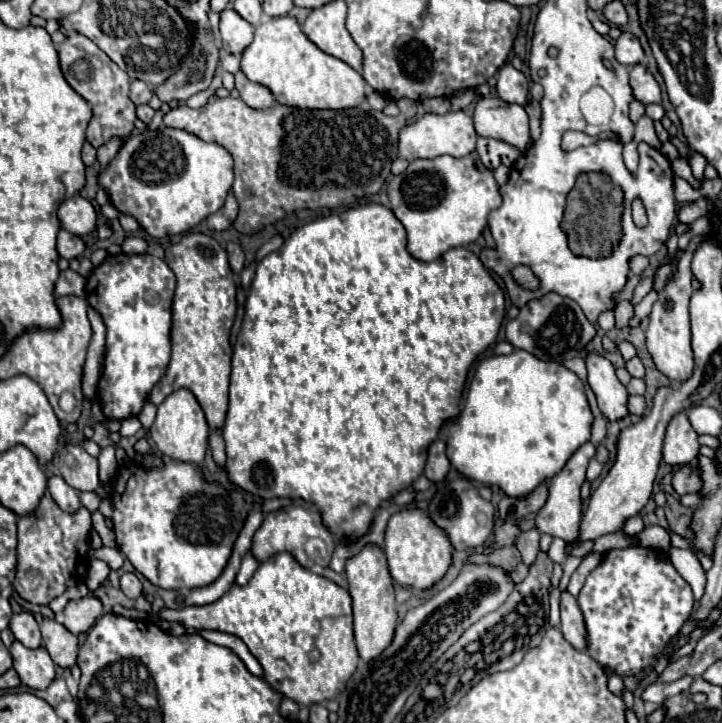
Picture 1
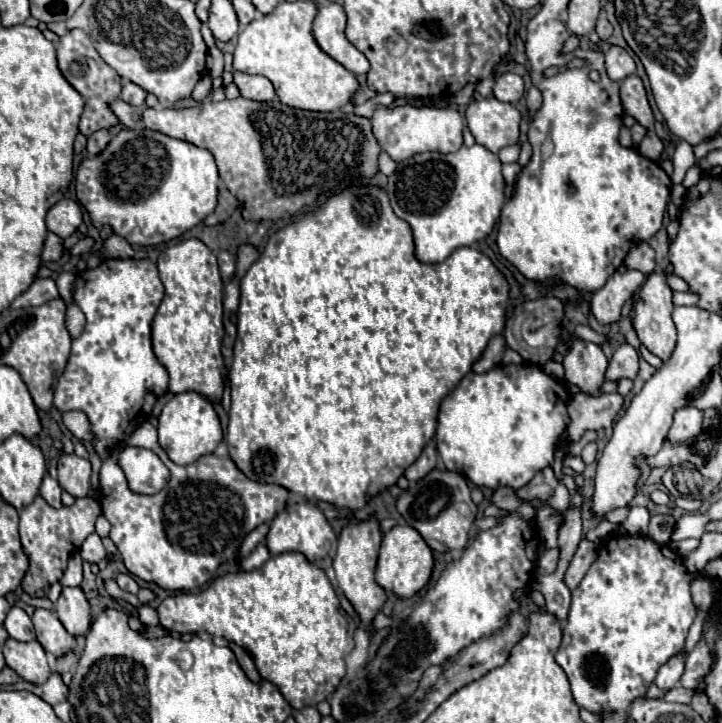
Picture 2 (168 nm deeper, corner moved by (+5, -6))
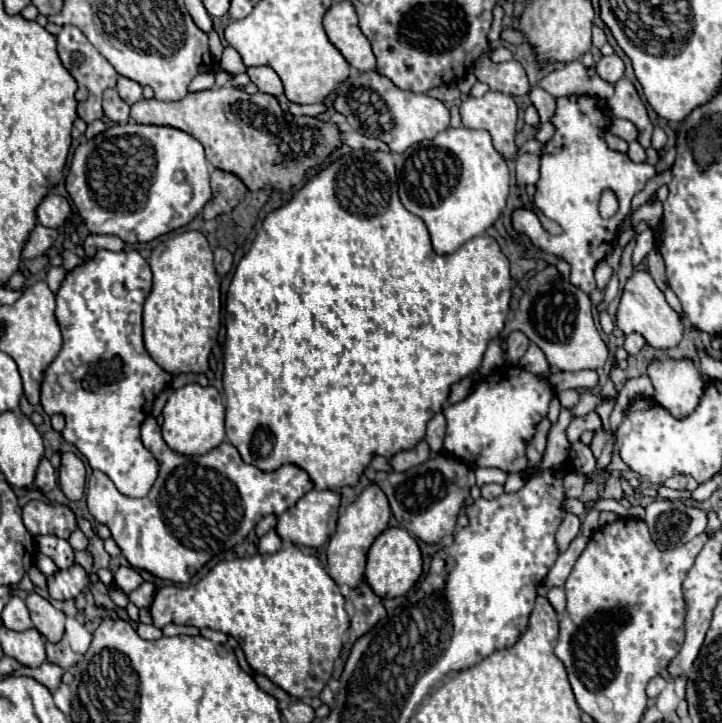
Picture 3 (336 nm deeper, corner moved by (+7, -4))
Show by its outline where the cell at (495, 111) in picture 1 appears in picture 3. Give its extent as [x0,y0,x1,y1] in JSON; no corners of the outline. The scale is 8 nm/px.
[460,91,544,159]

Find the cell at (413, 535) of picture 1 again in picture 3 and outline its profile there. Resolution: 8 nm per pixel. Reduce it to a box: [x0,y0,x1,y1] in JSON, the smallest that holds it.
[366,527,422,597]

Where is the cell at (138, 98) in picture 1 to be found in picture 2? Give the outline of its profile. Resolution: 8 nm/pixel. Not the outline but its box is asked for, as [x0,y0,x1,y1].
[120,81,146,107]

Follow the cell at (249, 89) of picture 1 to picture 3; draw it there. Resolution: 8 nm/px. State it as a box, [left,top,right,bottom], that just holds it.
[246,67,284,97]

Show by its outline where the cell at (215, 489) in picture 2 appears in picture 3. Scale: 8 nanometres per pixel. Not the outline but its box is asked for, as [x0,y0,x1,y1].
[86,415,312,583]

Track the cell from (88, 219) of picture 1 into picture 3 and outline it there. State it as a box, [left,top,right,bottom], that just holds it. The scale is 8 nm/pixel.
[36,195,72,229]

